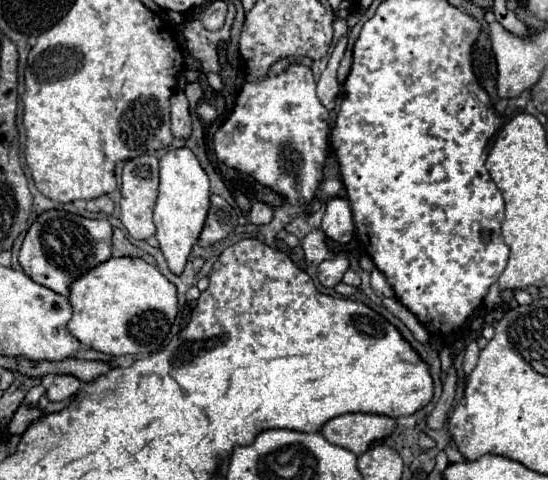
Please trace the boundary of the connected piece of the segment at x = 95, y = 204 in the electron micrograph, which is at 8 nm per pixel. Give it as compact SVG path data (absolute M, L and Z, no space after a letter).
M99 196L95 200L87 202L87 210L89 212L97 212L97 214L111 214L113 212L113 200L109 196Z

